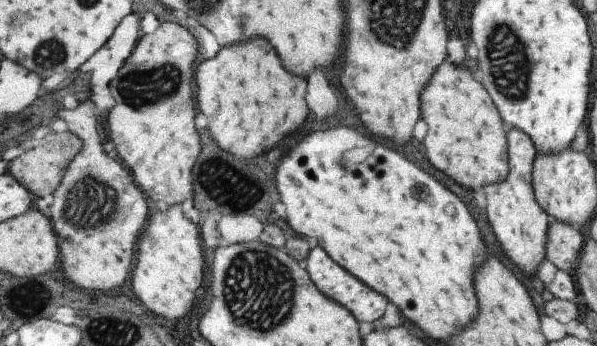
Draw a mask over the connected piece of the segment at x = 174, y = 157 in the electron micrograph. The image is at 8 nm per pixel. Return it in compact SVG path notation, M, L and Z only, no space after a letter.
M172 22L162 23L156 33L140 39L130 61L120 71L118 79L112 81L112 95L118 105L109 112L109 133L120 157L128 161L132 173L136 173L136 183L156 203L167 203L168 207L181 204L194 197L192 169L202 153L200 133L196 129L196 101L194 101L194 65L200 55L200 44L183 25Z

